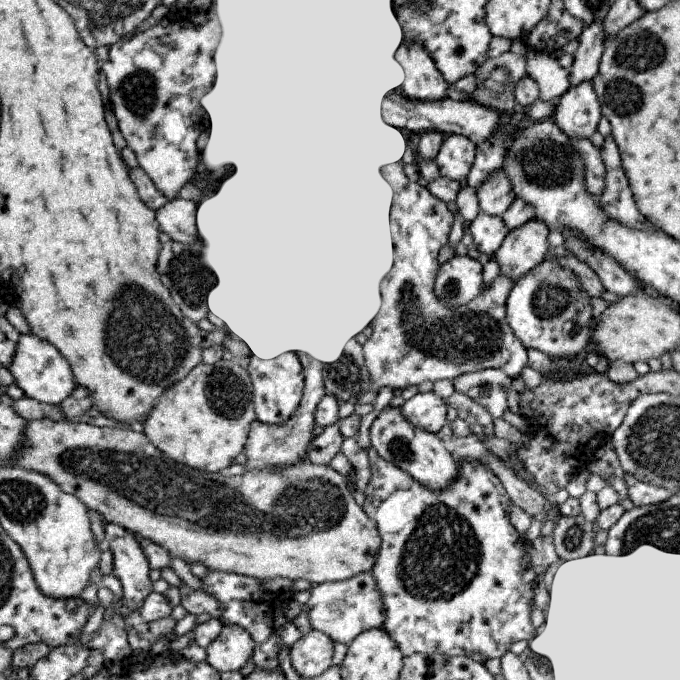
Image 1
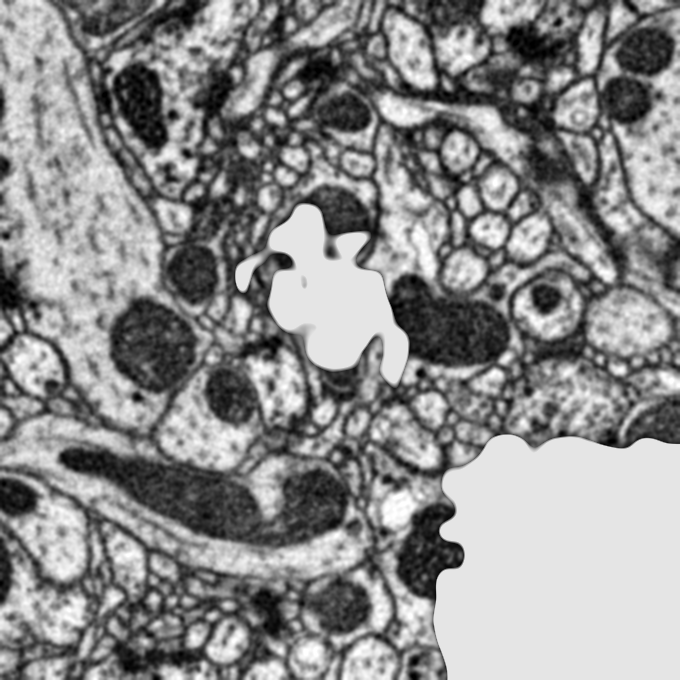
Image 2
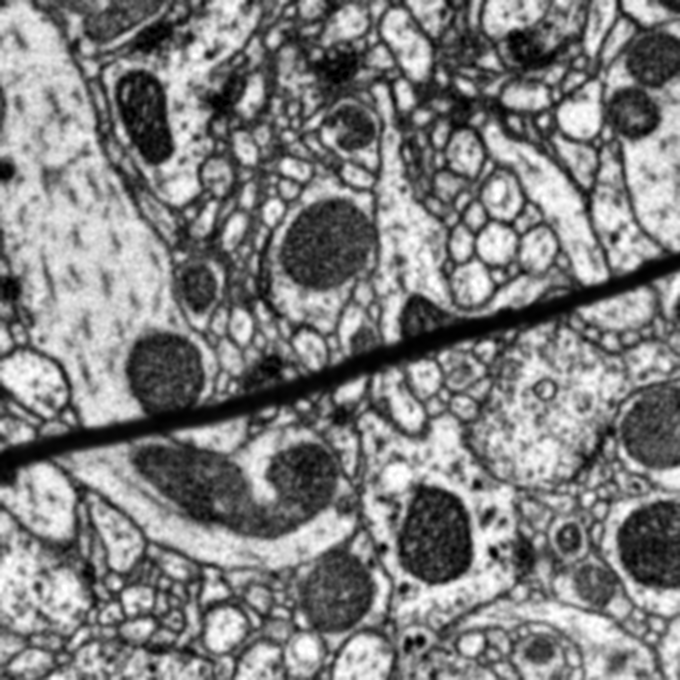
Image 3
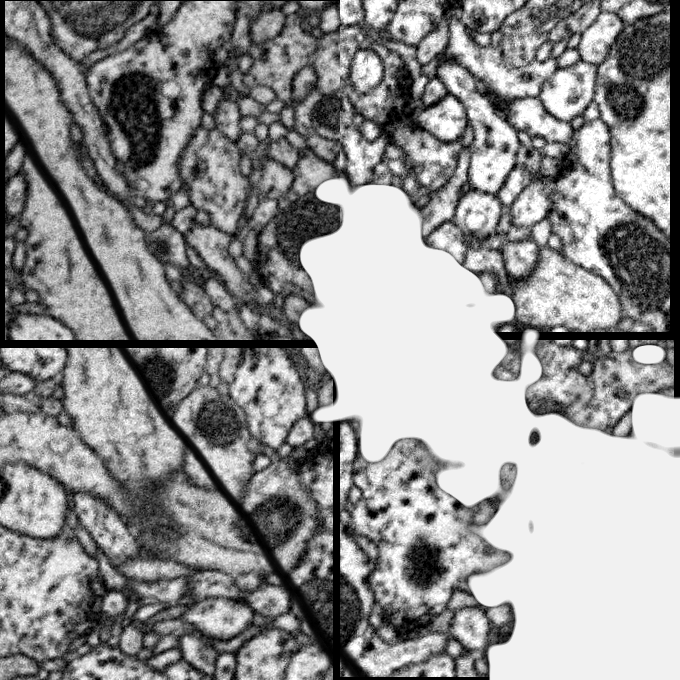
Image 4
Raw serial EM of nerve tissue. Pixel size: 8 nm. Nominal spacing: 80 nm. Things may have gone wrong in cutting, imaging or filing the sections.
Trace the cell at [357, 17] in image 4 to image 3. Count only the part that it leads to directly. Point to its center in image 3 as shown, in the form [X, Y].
[353, 21]

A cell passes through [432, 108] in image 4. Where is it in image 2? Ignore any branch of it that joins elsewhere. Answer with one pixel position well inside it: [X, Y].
[458, 151]

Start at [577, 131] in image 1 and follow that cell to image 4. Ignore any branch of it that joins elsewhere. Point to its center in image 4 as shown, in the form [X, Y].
[565, 95]

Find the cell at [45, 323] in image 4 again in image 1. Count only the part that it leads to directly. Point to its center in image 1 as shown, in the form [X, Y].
[42, 371]

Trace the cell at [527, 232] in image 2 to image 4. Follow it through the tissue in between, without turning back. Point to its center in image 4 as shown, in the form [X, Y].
[532, 206]

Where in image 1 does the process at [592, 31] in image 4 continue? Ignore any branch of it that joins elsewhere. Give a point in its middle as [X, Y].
[625, 10]

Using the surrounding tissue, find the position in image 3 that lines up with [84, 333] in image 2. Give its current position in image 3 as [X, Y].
[90, 353]

